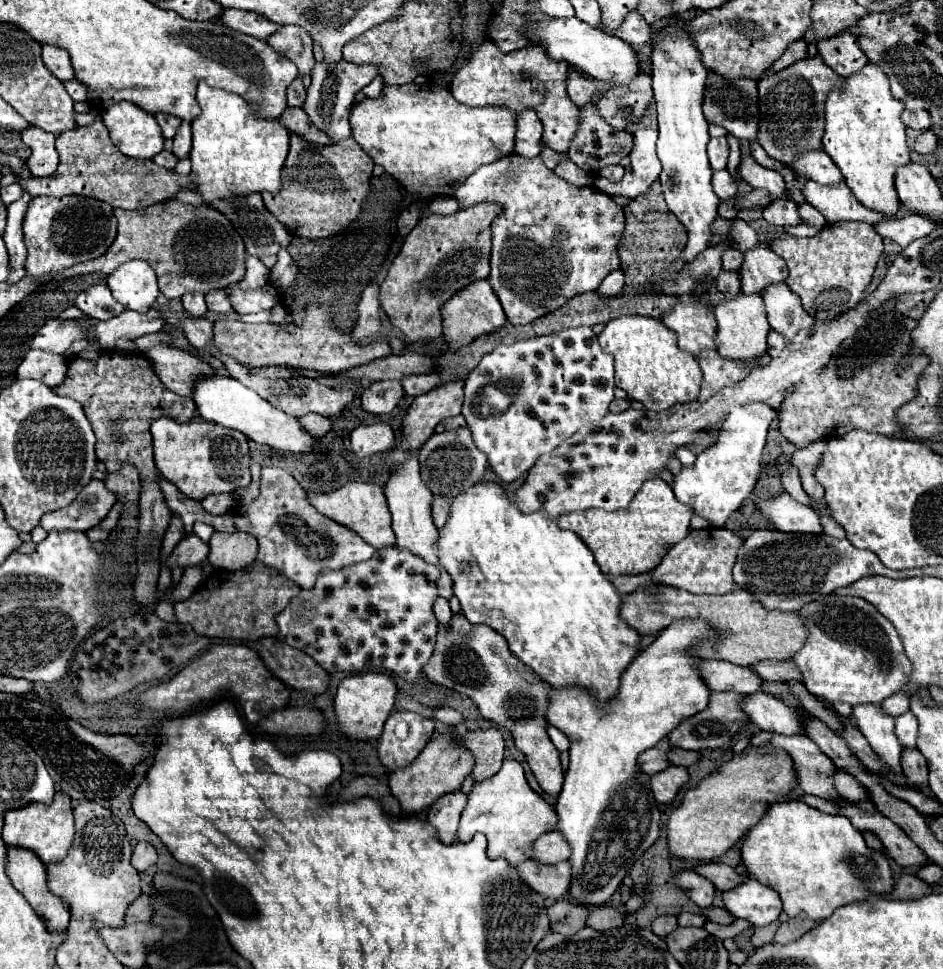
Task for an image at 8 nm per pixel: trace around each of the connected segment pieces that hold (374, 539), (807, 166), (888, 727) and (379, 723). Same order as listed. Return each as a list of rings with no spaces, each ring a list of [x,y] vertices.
[[[346,483],[344,487],[332,491],[332,493],[322,493],[322,495],[314,495],[308,493],[310,503],[328,519],[352,529],[354,533],[358,533],[368,545],[372,547],[392,547],[396,543],[394,531],[390,527],[390,511],[388,511],[388,503],[386,503],[386,495],[382,491],[380,485],[376,483]]]
[[[808,151],[796,157],[790,163],[790,167],[796,173],[808,175],[812,181],[822,185],[838,185],[844,181],[844,177],[840,175],[840,169],[832,163],[832,159],[828,159],[828,153],[824,151]]]
[[[876,703],[852,707],[852,717],[856,717],[856,727],[860,729],[860,733],[864,733],[864,737],[868,739],[876,755],[892,769],[892,779],[900,781],[902,779],[902,767],[900,767],[902,747],[894,733],[894,717],[884,715],[884,711],[880,711],[880,705]]]
[[[360,673],[360,675],[350,675],[342,679],[338,685],[336,699],[334,699],[334,709],[336,709],[340,731],[348,735],[350,739],[358,739],[358,741],[378,739],[394,707],[396,693],[398,693],[396,683],[384,673]]]

